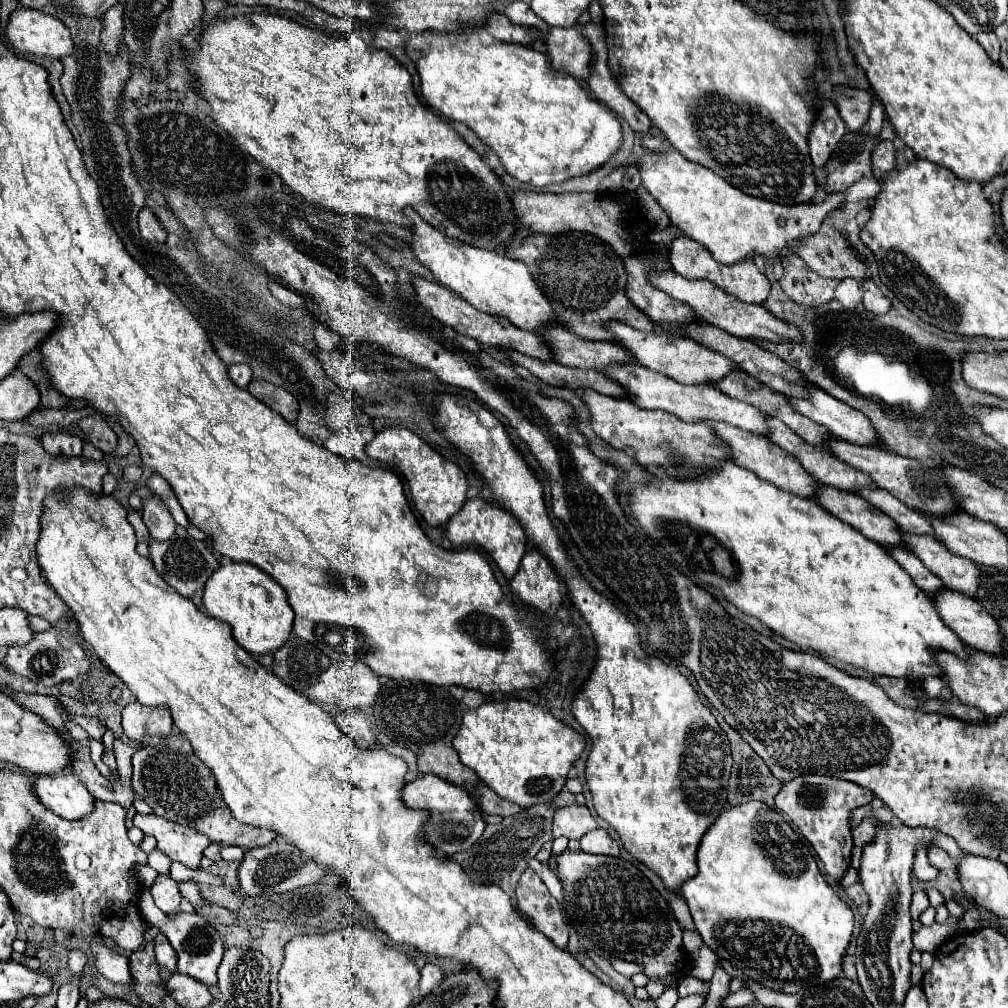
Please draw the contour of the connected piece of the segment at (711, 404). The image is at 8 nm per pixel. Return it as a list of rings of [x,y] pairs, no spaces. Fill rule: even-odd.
[[[612,365],[606,369],[606,375],[618,381],[628,393],[630,399],[636,405],[642,405],[644,409],[666,409],[668,413],[674,413],[682,417],[682,421],[722,421],[734,427],[740,427],[750,433],[758,435],[770,435],[770,425],[768,425],[768,415],[762,413],[758,407],[750,403],[742,403],[738,399],[732,399],[724,395],[722,391],[708,387],[708,385],[682,385],[658,371],[646,369],[642,365]]]

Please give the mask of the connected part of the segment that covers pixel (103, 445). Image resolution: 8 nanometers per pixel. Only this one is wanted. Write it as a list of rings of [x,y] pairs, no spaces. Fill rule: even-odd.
[[[84,417],[78,427],[82,429],[82,435],[86,441],[90,441],[92,445],[96,445],[102,453],[110,455],[116,449],[116,433],[110,429],[110,425],[104,419],[96,419],[96,417]]]

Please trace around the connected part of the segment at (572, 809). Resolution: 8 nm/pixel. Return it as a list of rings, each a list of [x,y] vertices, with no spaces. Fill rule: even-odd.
[[[576,803],[566,805],[556,809],[554,813],[554,837],[570,837],[570,839],[580,839],[584,833],[596,829],[596,821],[590,815],[586,807],[580,807]]]

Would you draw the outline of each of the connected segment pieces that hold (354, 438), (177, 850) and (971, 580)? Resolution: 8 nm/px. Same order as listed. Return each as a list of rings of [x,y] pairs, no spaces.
[[[332,431],[328,435],[328,439],[322,443],[328,451],[332,453],[338,453],[342,455],[344,459],[358,459],[366,465],[378,465],[374,459],[370,459],[366,453],[364,453],[364,437],[360,435],[360,431]]]
[[[136,815],[134,825],[158,841],[158,849],[164,851],[172,861],[182,861],[190,869],[198,869],[204,849],[210,845],[206,835],[194,829],[186,829],[174,821],[156,815]]]
[[[902,531],[902,537],[906,537],[906,549],[928,565],[932,573],[938,573],[948,589],[966,597],[976,597],[982,571],[974,561],[952,555],[938,539],[930,535],[908,535]]]

